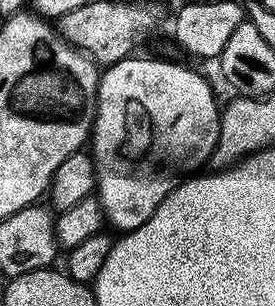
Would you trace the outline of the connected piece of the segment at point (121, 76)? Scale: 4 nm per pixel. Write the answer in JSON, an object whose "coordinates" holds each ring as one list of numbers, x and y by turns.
{"coordinates":[[139,56,126,57,102,70,95,125,89,138,89,152,95,158,95,188,99,207,103,210,106,224,118,231,141,227,141,223,145,223,145,219,161,207,165,195,206,166,219,138,221,105,215,102,210,83,187,65]]}

